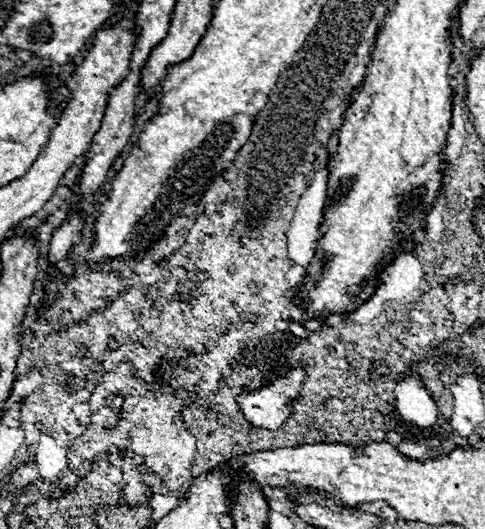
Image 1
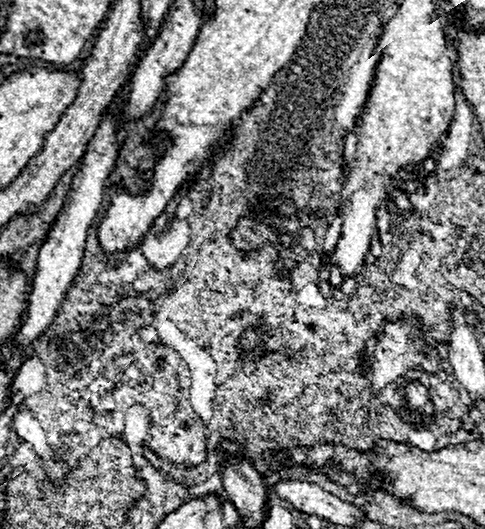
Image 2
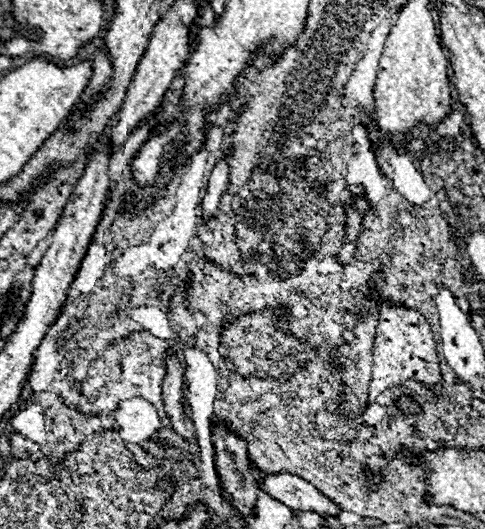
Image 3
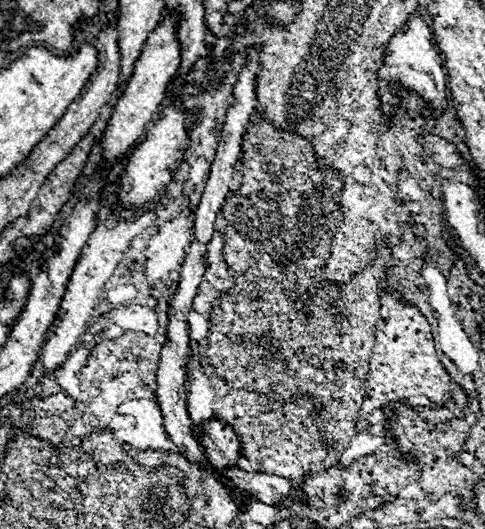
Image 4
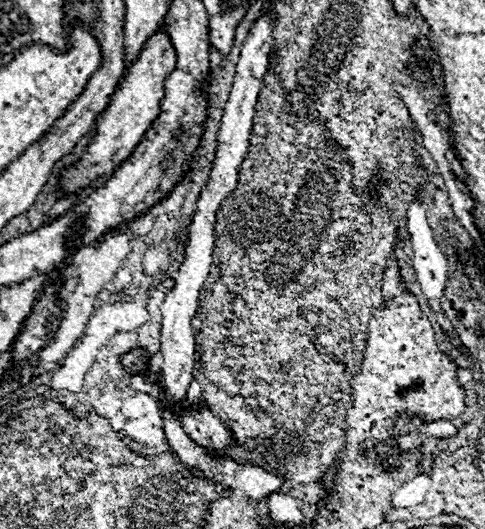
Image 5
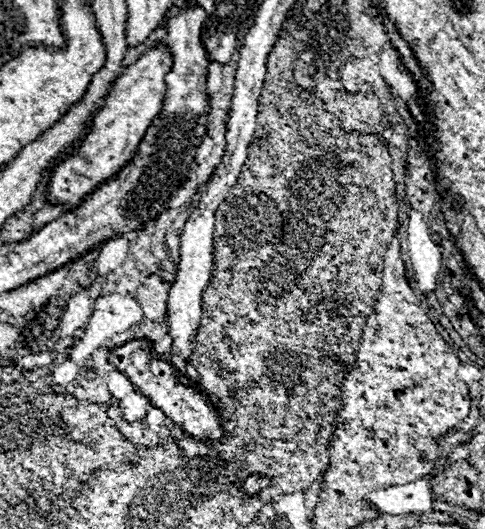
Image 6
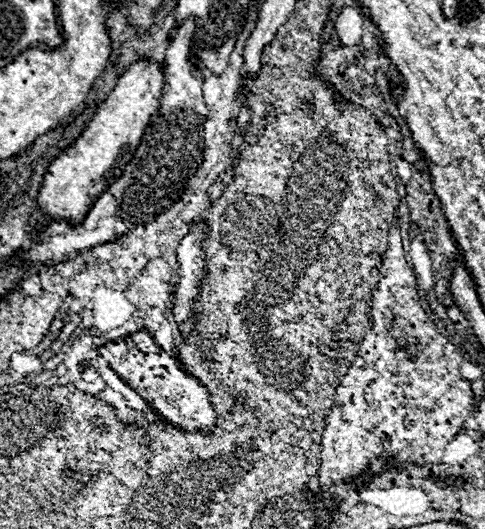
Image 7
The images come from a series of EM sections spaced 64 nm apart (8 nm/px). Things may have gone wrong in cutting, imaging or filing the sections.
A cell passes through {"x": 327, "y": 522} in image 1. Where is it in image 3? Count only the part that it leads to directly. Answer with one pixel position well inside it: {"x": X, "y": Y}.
{"x": 289, "y": 489}

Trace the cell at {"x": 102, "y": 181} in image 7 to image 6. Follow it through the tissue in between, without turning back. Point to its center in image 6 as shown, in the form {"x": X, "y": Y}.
{"x": 134, "y": 102}

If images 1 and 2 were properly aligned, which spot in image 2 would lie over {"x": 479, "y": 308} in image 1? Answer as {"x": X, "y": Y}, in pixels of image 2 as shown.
{"x": 484, "y": 303}

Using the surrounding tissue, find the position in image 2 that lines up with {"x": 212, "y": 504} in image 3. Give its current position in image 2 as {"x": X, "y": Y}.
{"x": 215, "y": 505}

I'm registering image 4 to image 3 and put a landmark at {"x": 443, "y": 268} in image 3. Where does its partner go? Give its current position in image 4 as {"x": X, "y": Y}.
{"x": 441, "y": 274}

